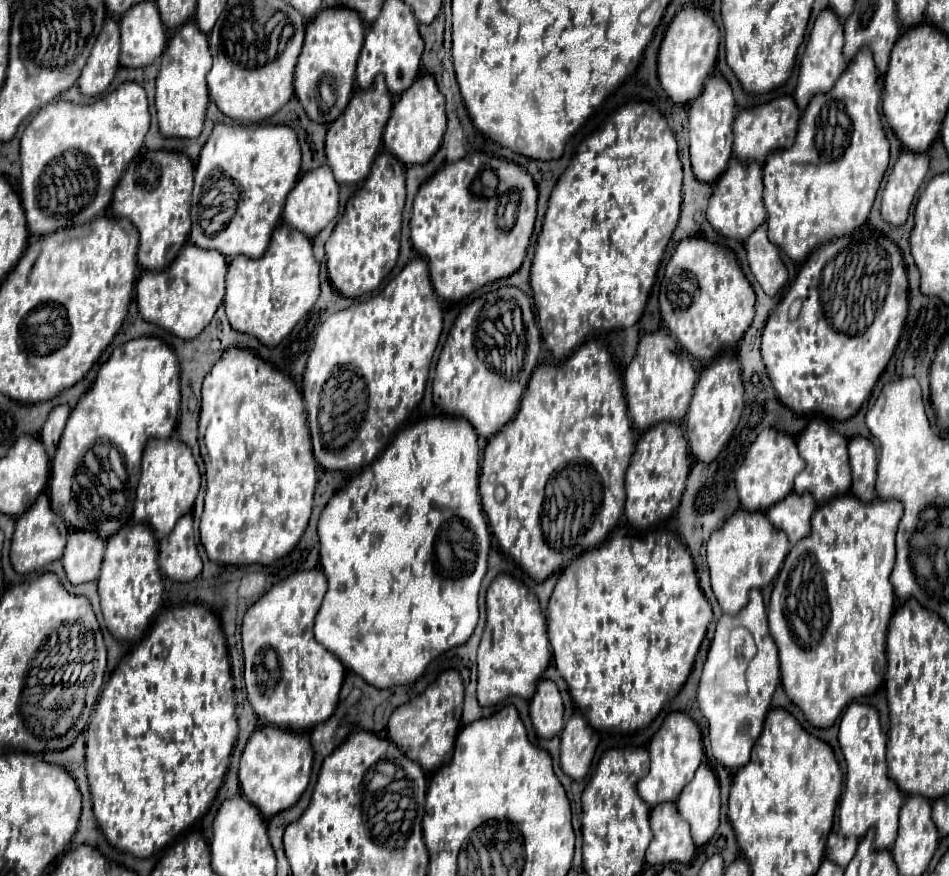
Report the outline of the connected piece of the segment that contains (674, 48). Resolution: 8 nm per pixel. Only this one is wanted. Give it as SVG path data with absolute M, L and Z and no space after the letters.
M684 9L672 19L658 53L658 79L666 95L676 105L690 105L690 101L702 93L706 79L712 75L718 57L718 45L720 31L708 11Z

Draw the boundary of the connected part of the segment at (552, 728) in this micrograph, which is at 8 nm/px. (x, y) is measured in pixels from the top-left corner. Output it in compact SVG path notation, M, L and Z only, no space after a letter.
M542 679L530 701L530 717L540 739L552 739L564 727L564 705L554 681Z

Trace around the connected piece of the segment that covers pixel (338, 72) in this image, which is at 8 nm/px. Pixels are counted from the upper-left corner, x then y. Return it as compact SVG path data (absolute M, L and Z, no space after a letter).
M334 7L320 11L306 27L304 49L296 63L294 87L306 115L316 123L332 123L348 105L354 91L356 61L364 45L364 23L352 9Z

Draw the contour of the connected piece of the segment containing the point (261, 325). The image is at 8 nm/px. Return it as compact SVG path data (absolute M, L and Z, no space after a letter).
M280 225L276 233L272 233L268 253L264 253L260 261L234 257L228 267L224 297L232 329L258 339L266 347L276 347L316 303L320 293L318 267L312 241L288 225Z

